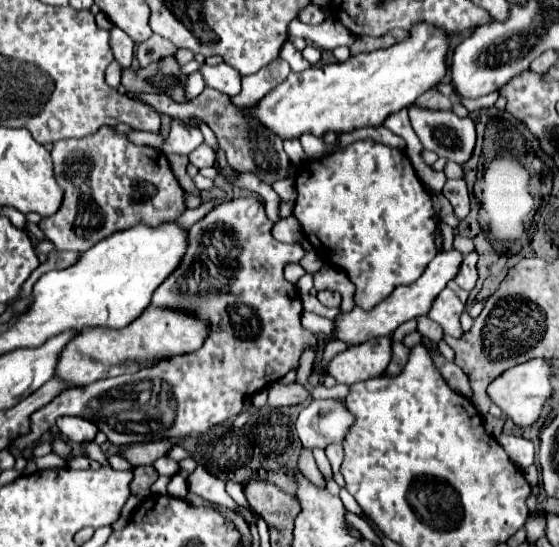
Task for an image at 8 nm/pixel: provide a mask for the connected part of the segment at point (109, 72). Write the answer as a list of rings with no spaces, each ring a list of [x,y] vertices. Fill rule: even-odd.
[[[112,61],[110,63],[110,67],[106,69],[106,83],[110,85],[110,87],[118,87],[120,85],[120,71],[122,71],[122,65],[118,63],[118,61]]]

